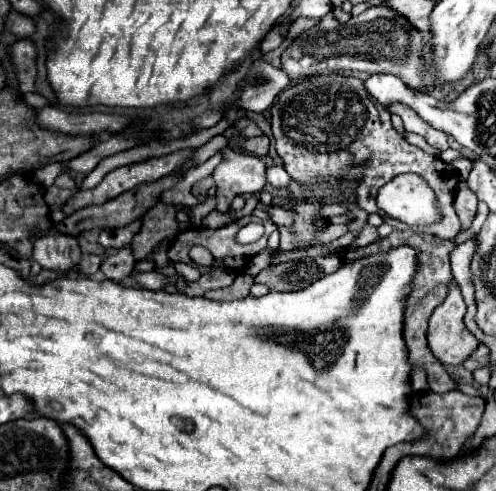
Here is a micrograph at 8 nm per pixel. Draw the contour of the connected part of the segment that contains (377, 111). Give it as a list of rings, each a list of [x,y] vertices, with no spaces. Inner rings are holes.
[[[340,73],[310,75],[284,89],[270,107],[270,113],[276,153],[282,157],[284,169],[300,185],[308,185],[318,177],[336,177],[344,173],[350,163],[366,163],[364,179],[356,189],[358,207],[368,213],[380,213],[386,223],[390,223],[398,231],[405,231],[410,229],[408,225],[388,217],[378,209],[376,195],[378,187],[382,187],[396,175],[416,173],[436,193],[438,209],[442,213],[442,221],[420,229],[430,231],[442,239],[454,239],[458,235],[460,221],[452,207],[454,191],[458,185],[456,171],[450,169],[450,165],[442,159],[428,155],[402,139],[390,123],[390,111],[368,93],[362,79]]]

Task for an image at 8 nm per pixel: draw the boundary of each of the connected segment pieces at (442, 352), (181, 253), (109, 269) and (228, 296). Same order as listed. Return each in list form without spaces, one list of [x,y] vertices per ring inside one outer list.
[[[452,281],[448,299],[436,307],[428,325],[428,347],[442,365],[462,365],[480,345],[464,325],[466,303]]]
[[[242,217],[242,219],[238,219],[238,221],[234,221],[234,223],[226,225],[226,227],[222,227],[222,229],[208,229],[208,227],[186,229],[186,231],[182,231],[182,233],[174,239],[172,247],[168,249],[168,257],[170,257],[170,261],[174,261],[174,263],[176,263],[176,261],[182,261],[182,263],[188,263],[188,265],[192,265],[192,267],[196,267],[196,269],[200,269],[200,271],[206,271],[206,269],[198,267],[198,265],[190,259],[190,255],[188,255],[188,251],[190,251],[192,245],[202,245],[202,247],[206,247],[206,249],[212,253],[212,257],[214,257],[212,267],[216,267],[220,261],[224,263],[224,261],[228,261],[228,259],[236,259],[236,261],[242,259],[242,269],[244,269],[246,259],[248,259],[250,255],[262,251],[262,249],[266,247],[268,235],[276,229],[276,225],[274,225],[272,221],[262,221],[264,227],[266,227],[266,233],[264,233],[262,239],[258,239],[258,241],[252,243],[252,245],[240,245],[240,243],[236,243],[236,241],[234,241],[234,235],[236,235],[238,227],[244,227],[244,225],[248,225],[250,221],[254,221],[254,217]]]
[[[128,247],[124,249],[118,249],[114,255],[106,257],[104,263],[102,263],[102,271],[104,275],[110,279],[110,281],[122,281],[126,279],[130,273],[132,273],[132,267],[134,267],[134,257],[132,257],[132,251]]]
[[[240,273],[236,277],[236,281],[226,287],[226,289],[216,289],[216,291],[206,291],[204,297],[208,299],[214,299],[214,301],[234,301],[234,299],[244,299],[250,291],[250,285],[252,285],[252,275],[248,273]]]

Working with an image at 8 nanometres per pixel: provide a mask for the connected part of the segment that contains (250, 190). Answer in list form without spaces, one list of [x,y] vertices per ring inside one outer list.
[[[222,147],[222,163],[212,173],[216,181],[216,210],[232,213],[230,202],[236,195],[256,195],[266,185],[266,165],[262,159]]]

